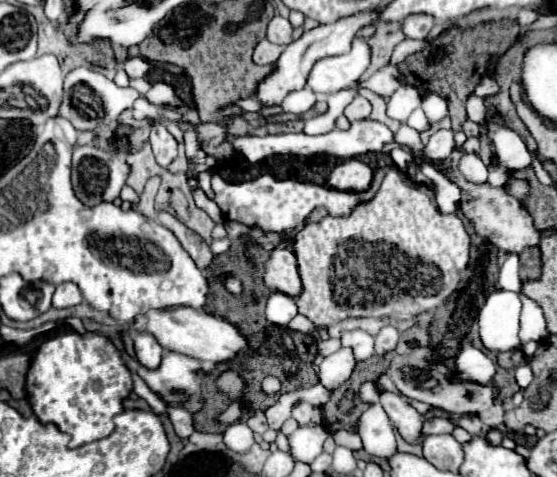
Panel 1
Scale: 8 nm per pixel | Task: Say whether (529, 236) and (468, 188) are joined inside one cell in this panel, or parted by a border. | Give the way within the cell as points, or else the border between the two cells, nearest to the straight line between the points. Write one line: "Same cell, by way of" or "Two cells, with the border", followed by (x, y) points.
Same cell, by way of (501, 227), (484, 197)

